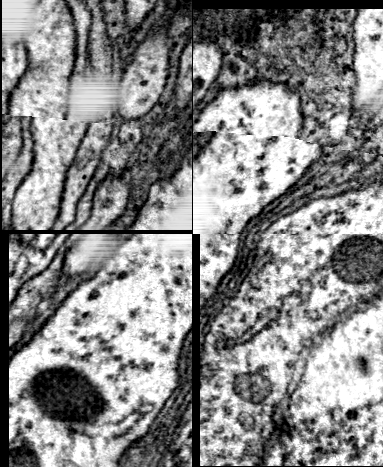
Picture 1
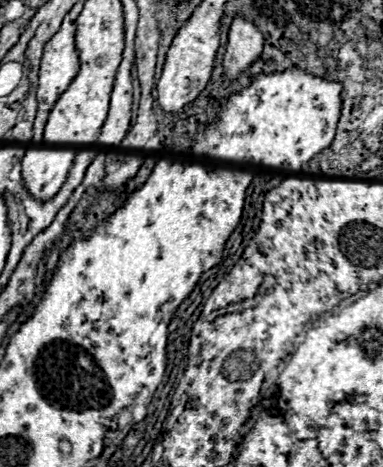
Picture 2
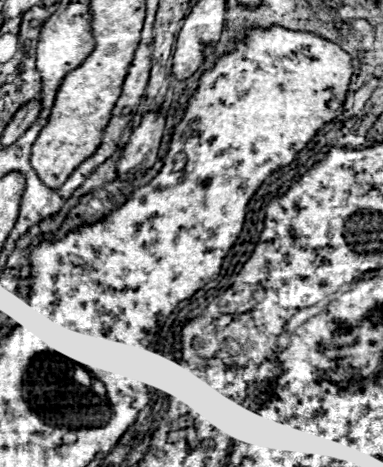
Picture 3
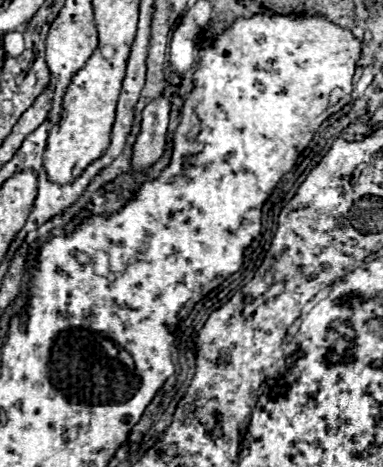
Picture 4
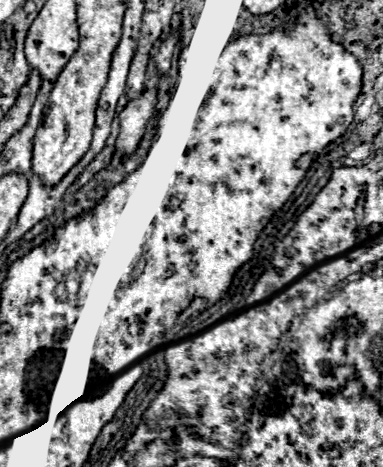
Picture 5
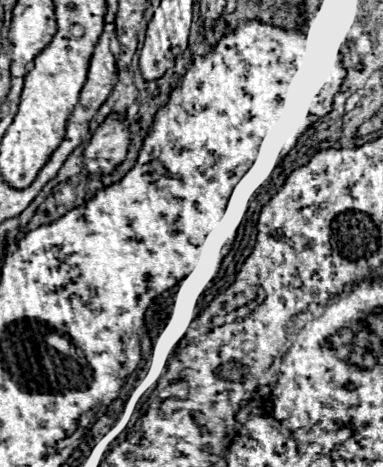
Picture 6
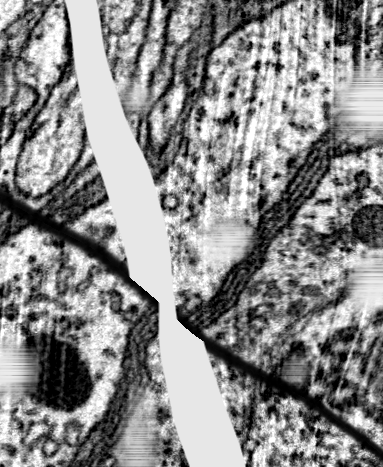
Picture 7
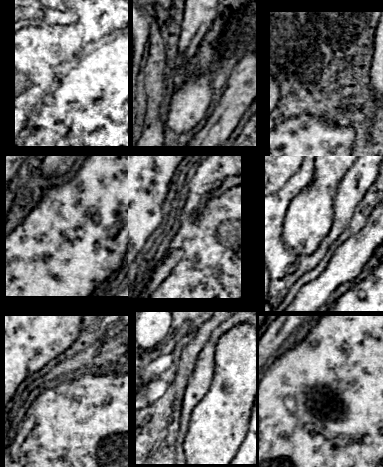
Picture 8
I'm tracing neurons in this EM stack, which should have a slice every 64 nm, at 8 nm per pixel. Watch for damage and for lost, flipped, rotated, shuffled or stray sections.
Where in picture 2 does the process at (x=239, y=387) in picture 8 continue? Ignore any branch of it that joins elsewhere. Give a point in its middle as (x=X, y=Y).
(x=74, y=125)

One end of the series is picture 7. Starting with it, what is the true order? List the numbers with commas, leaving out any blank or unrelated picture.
7, 5, 4, 3, 6, 2, 1, 8

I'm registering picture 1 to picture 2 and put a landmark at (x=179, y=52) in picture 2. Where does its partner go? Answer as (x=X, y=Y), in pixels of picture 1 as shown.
(x=137, y=54)

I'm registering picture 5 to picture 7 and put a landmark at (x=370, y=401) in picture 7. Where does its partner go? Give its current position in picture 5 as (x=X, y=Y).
(x=382, y=397)

